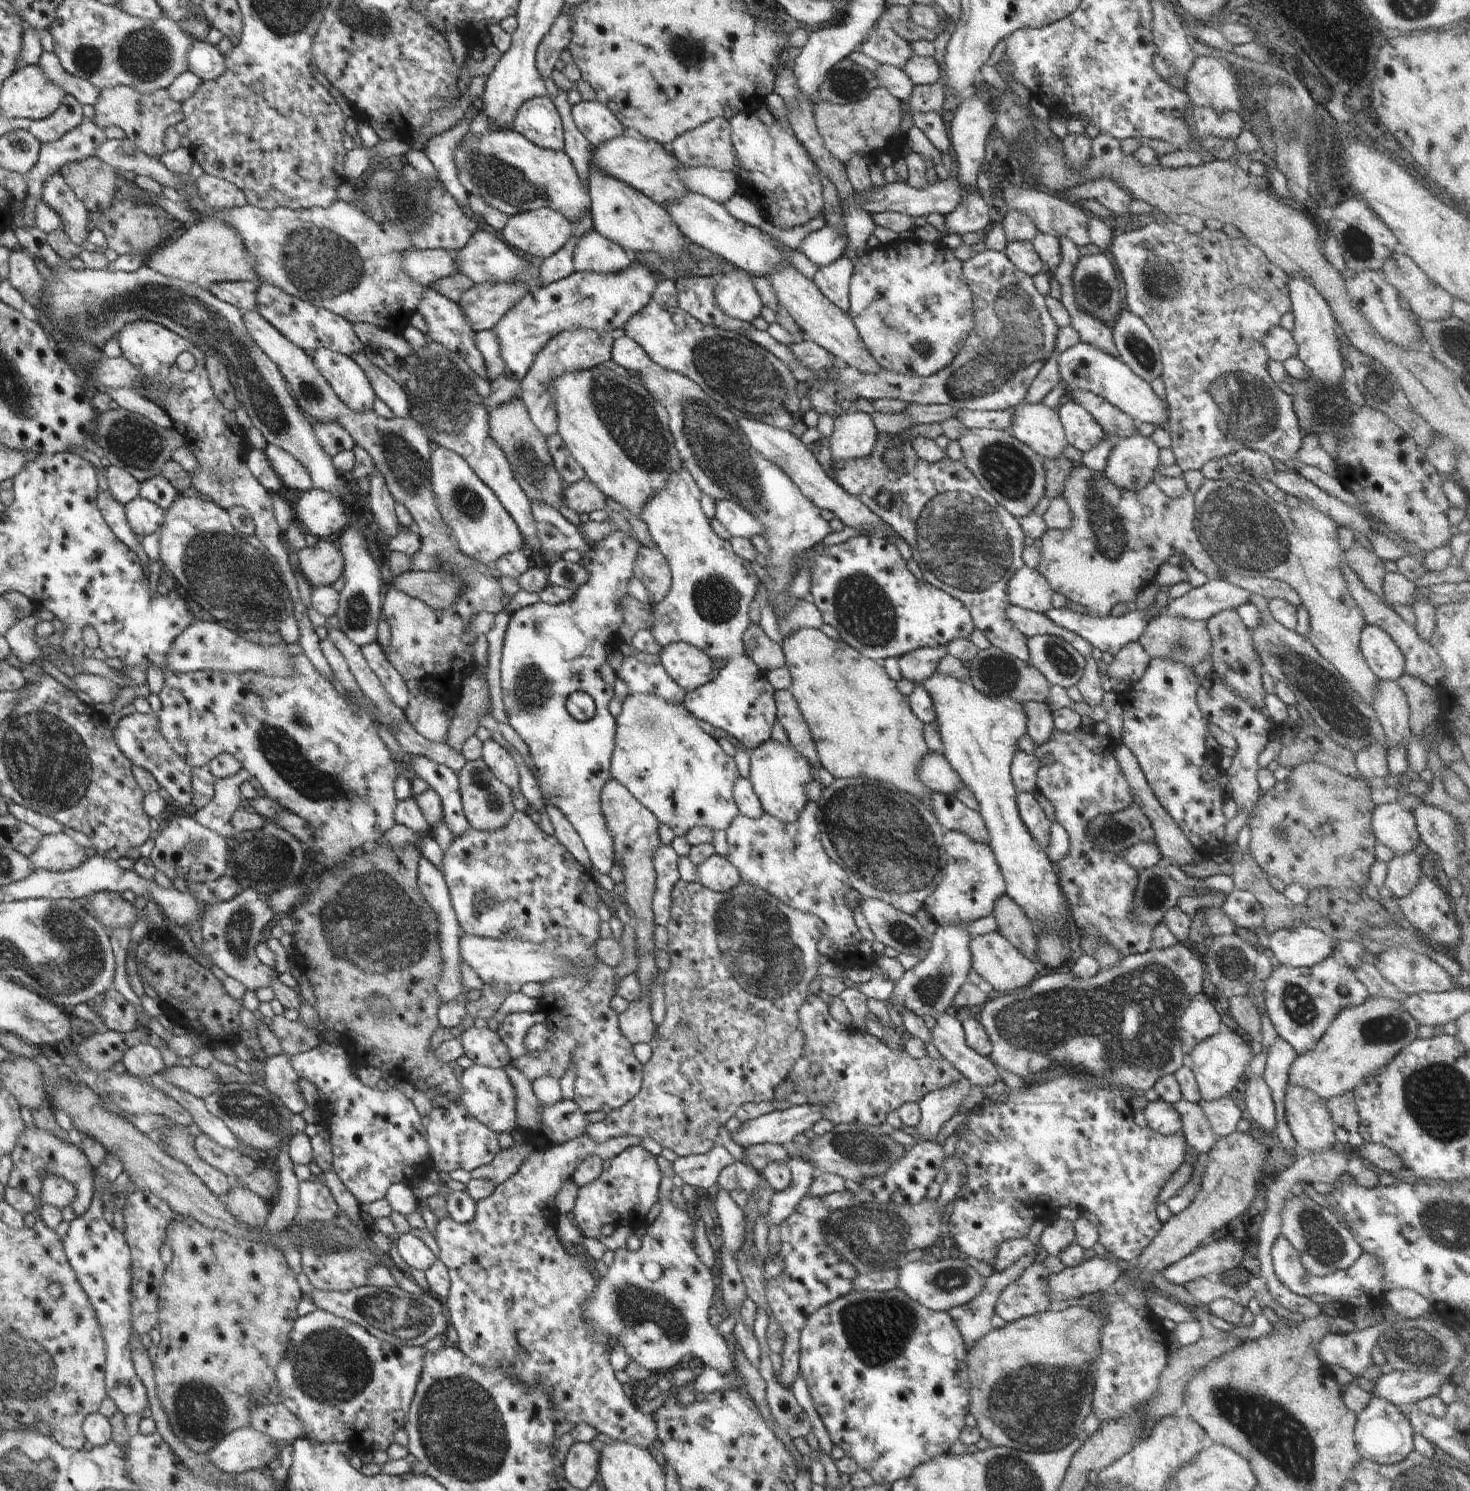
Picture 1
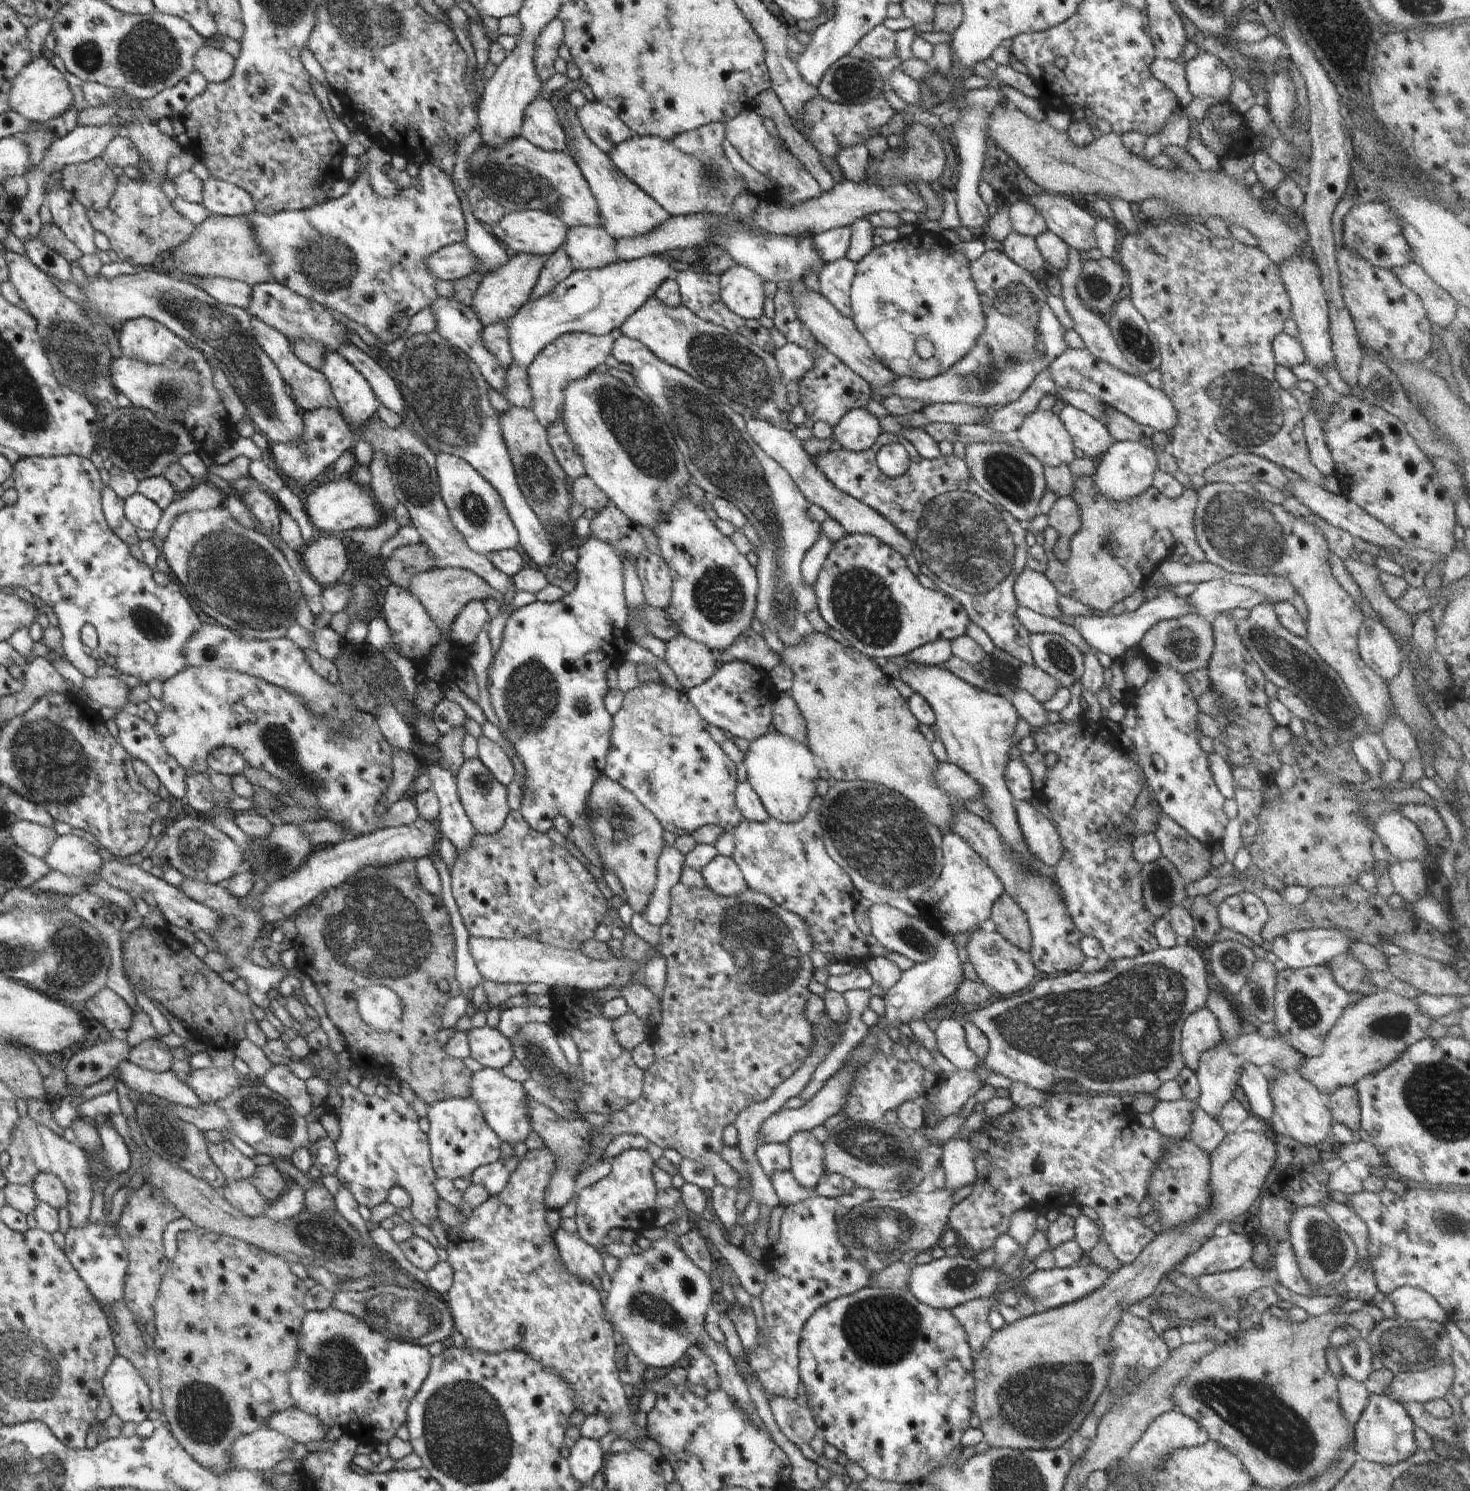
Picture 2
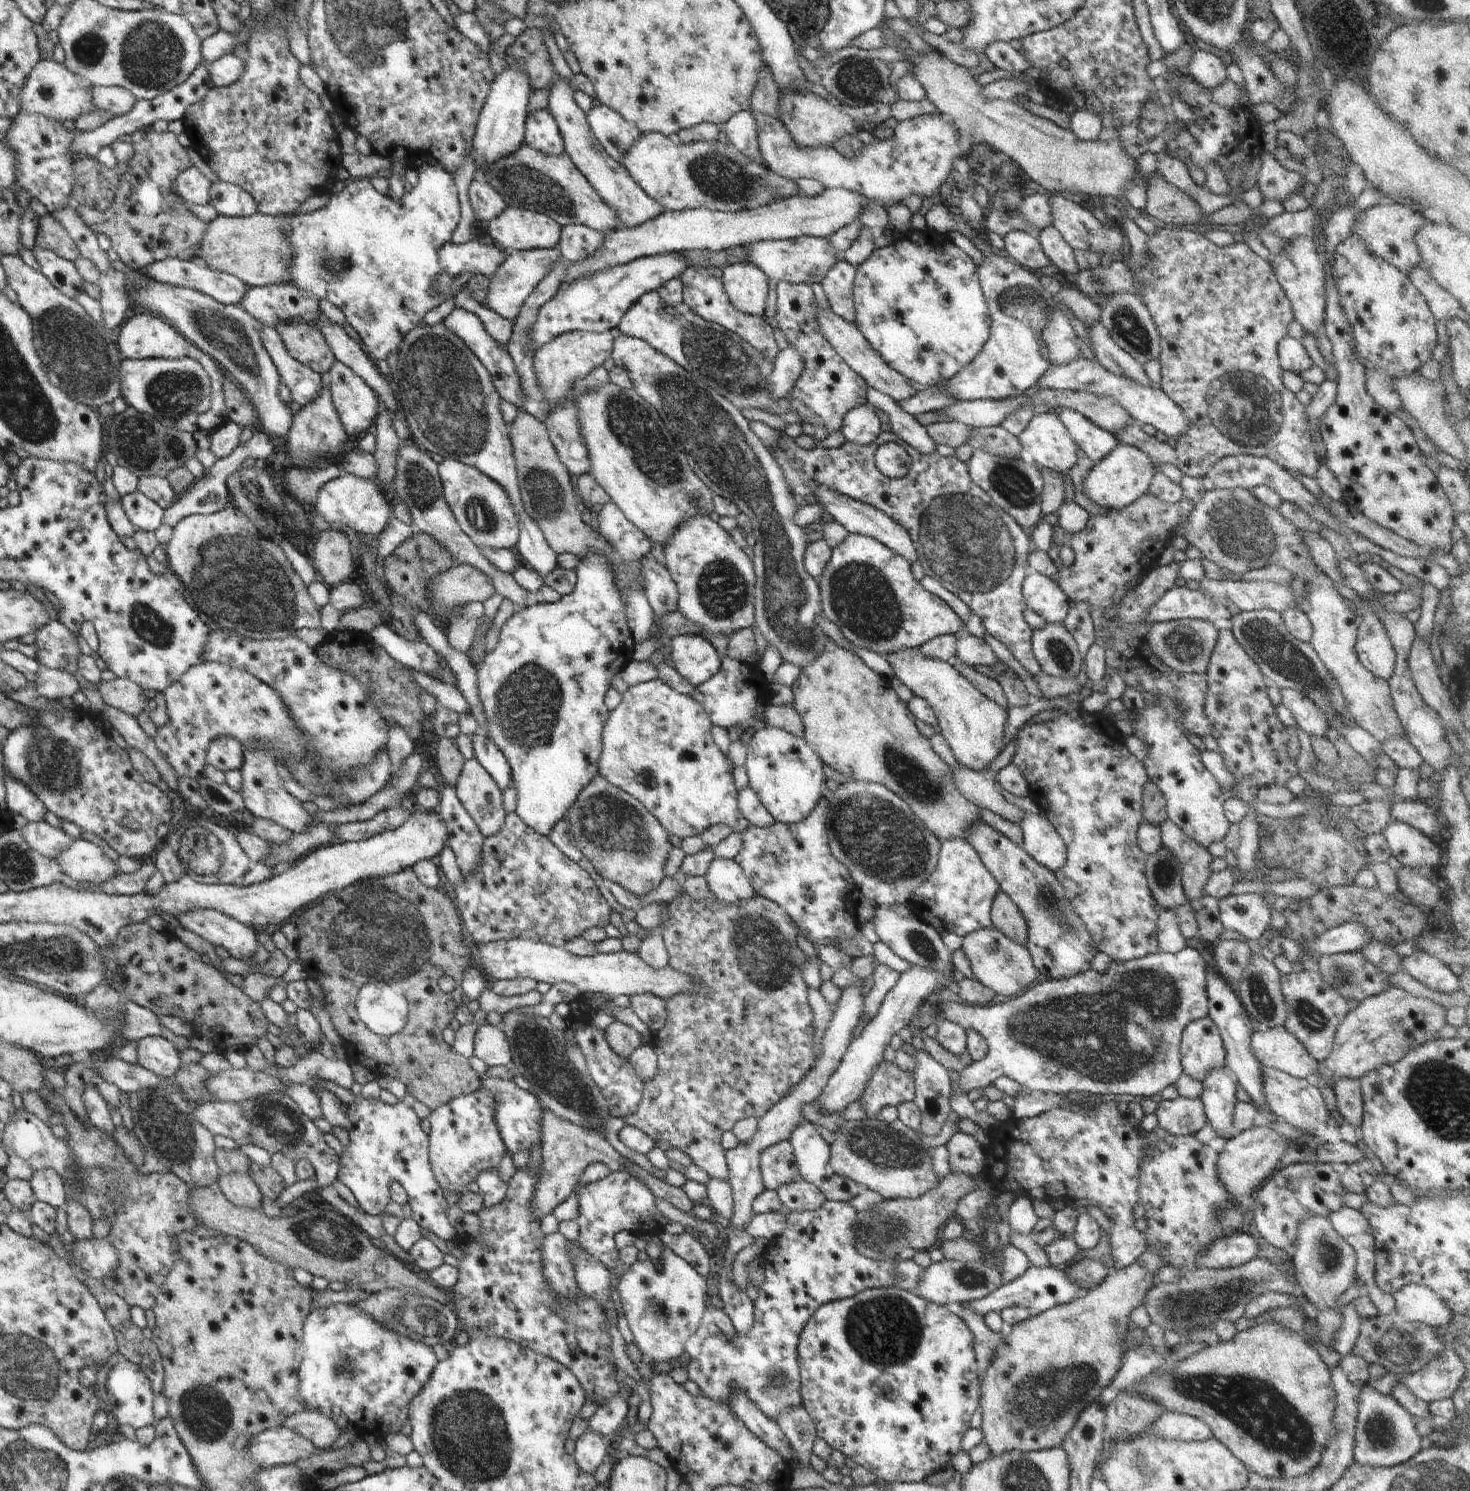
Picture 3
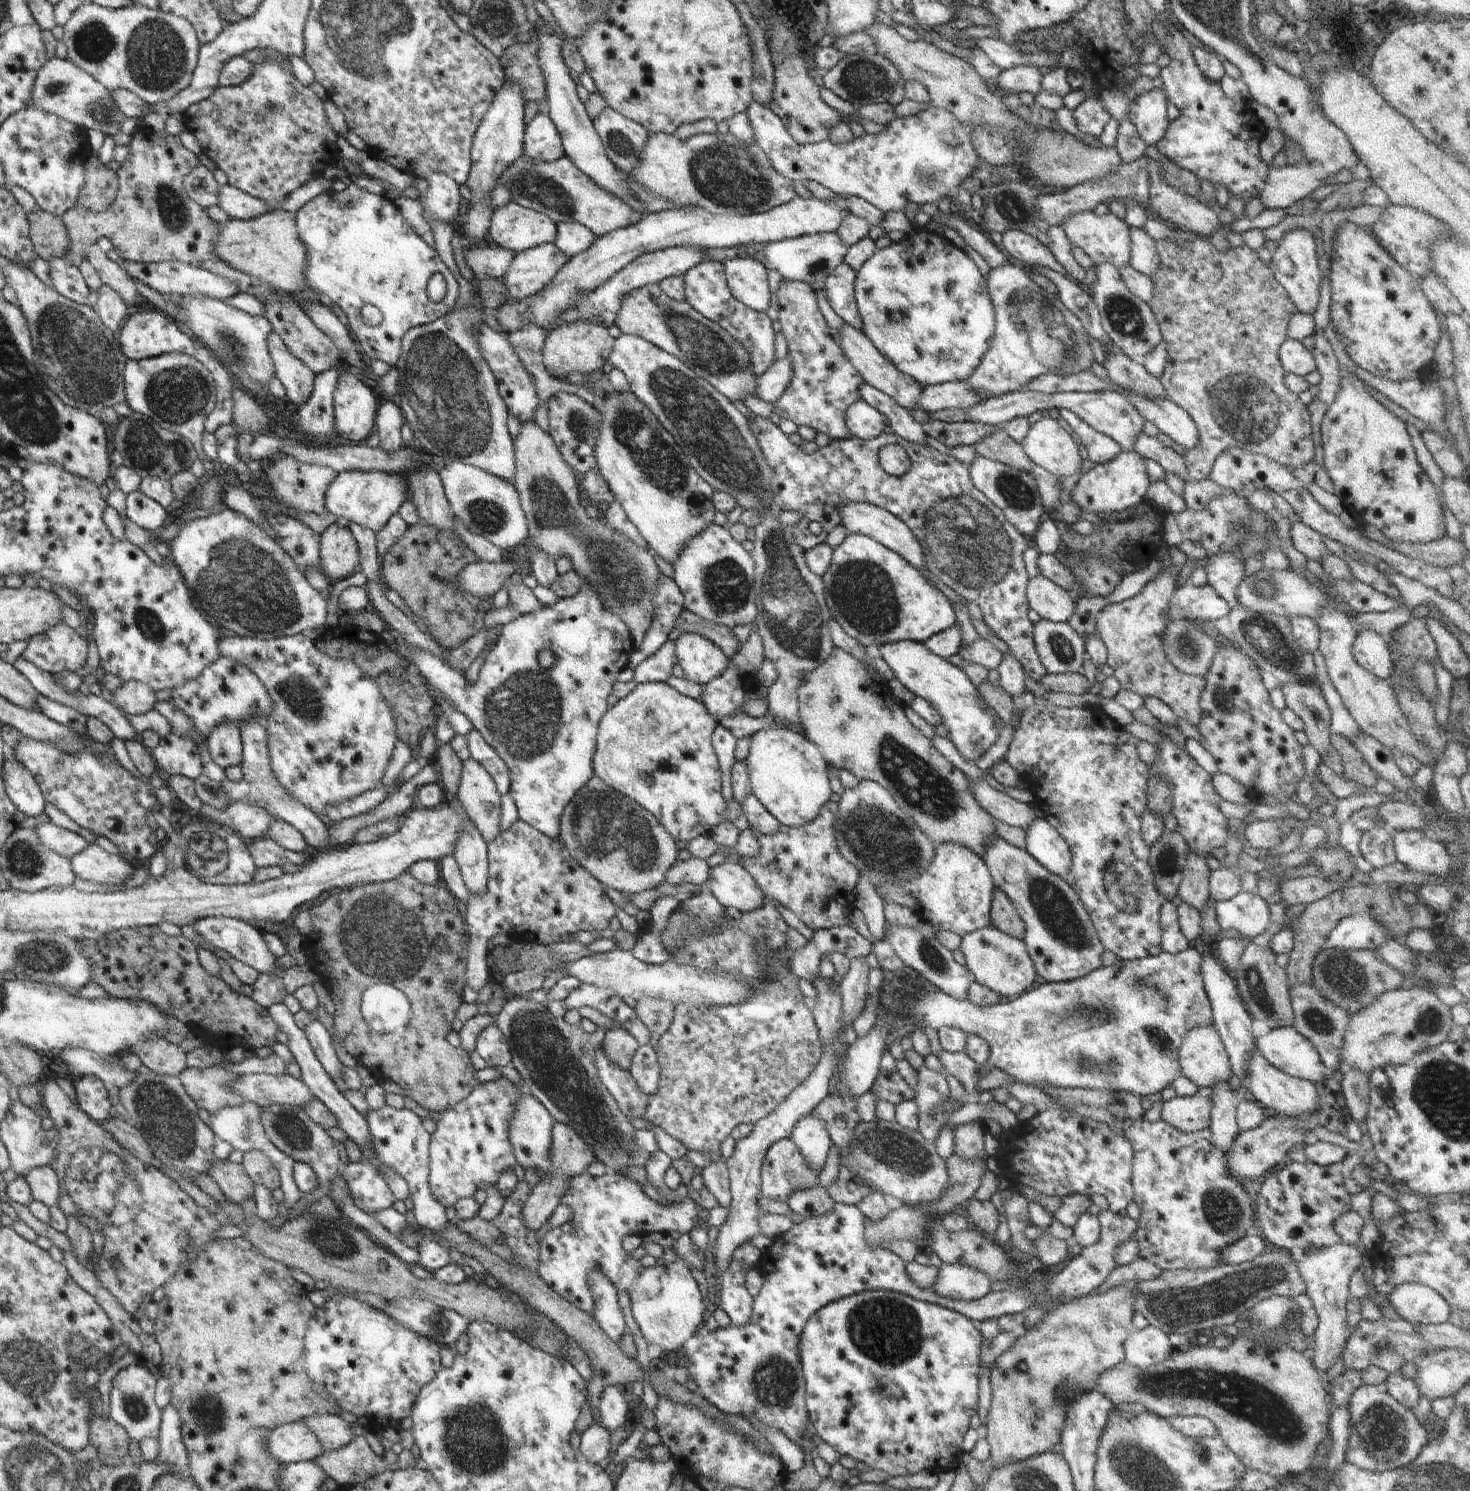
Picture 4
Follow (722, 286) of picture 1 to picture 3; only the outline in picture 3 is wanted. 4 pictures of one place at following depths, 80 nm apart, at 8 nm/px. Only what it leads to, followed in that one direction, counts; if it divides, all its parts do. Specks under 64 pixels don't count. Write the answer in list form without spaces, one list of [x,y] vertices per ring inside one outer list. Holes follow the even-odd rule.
[[[750,261],[725,264],[721,271],[732,306],[749,315],[764,316],[769,282],[766,274]]]

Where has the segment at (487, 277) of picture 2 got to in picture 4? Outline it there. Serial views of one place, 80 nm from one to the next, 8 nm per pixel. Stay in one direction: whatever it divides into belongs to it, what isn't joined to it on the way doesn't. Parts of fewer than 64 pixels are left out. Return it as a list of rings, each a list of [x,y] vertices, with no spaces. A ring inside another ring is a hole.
[[[554,243],[515,252],[512,264],[502,278],[509,292],[508,301],[528,298],[546,288],[568,259]]]

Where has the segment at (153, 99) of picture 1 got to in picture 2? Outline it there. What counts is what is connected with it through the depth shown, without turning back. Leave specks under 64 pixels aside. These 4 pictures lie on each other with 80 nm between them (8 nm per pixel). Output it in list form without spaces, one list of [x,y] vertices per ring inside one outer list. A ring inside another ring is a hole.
[[[124,92],[122,95],[120,95],[121,98],[118,101],[115,101],[115,104],[112,105],[105,105],[104,107],[91,107],[88,105],[86,108],[84,108],[81,111],[77,112],[77,124],[81,127],[99,127],[102,125],[122,125],[126,127],[126,130],[128,130],[128,134],[130,140],[134,143],[134,146],[136,147],[136,150],[138,153],[140,153],[140,162],[139,162],[139,173],[141,174],[140,180],[124,180],[123,177],[118,177],[116,182],[116,188],[113,192],[113,196],[110,199],[110,202],[108,203],[108,206],[106,208],[103,208],[102,210],[95,211],[95,210],[87,210],[87,217],[89,220],[89,223],[93,226],[93,229],[95,231],[101,232],[102,234],[105,234],[110,241],[111,249],[116,252],[116,254],[119,256],[120,262],[127,262],[130,263],[133,267],[136,267],[137,269],[140,268],[153,268],[160,259],[166,257],[167,255],[172,254],[175,250],[178,250],[179,246],[182,246],[182,243],[185,243],[193,234],[195,229],[195,224],[188,218],[186,218],[184,215],[180,214],[174,207],[173,202],[166,196],[164,191],[162,191],[162,183],[164,182],[164,179],[166,178],[165,173],[168,168],[168,160],[172,158],[172,156],[180,156],[182,152],[185,151],[185,148],[183,148],[178,141],[176,141],[176,138],[169,137],[168,135],[165,135],[157,125],[158,121],[153,121],[146,113],[143,112],[143,109],[139,106],[139,102],[137,99],[134,99],[131,95],[126,95]]]

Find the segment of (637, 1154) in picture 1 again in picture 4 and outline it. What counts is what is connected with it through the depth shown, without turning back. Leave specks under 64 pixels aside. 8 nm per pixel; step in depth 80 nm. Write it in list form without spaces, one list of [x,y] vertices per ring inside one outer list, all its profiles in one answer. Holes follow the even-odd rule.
[[[587,1170],[569,1178],[561,1204],[572,1211],[571,1221],[575,1231],[567,1233],[555,1228],[545,1240],[540,1240],[537,1273],[554,1292],[589,1315],[593,1314],[596,1306],[589,1275],[594,1271],[601,1272],[601,1279],[606,1277],[617,1288],[617,1292],[618,1289],[624,1289],[628,1293],[642,1272],[640,1259],[632,1257],[622,1247],[624,1236],[642,1237],[650,1233],[670,1233],[673,1230],[681,1235],[689,1233],[701,1220],[698,1214],[702,1209],[689,1197],[661,1205],[648,1198],[640,1185],[630,1178],[612,1172],[593,1177]]]

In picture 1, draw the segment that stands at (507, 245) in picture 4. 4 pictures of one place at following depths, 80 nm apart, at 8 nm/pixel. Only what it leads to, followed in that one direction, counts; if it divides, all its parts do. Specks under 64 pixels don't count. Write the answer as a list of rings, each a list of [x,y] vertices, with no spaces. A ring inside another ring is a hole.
[[[546,208],[534,209],[505,218],[501,239],[511,248],[522,250],[537,258],[537,262],[560,250],[574,235],[574,225],[558,211]]]

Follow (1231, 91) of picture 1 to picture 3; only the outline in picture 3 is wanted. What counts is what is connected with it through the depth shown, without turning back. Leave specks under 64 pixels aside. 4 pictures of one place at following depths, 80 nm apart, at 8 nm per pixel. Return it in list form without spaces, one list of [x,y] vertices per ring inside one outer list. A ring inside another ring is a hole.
[[[1195,49],[1191,57],[1187,66],[1188,74],[1205,89],[1213,91],[1228,79],[1227,65],[1218,56],[1203,49]]]

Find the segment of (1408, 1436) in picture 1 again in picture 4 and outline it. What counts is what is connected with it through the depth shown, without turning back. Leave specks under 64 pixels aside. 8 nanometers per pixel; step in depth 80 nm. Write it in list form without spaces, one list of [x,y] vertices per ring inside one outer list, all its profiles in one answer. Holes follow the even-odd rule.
[[[1360,1385],[1354,1390],[1348,1406],[1352,1432],[1349,1436],[1345,1460],[1359,1469],[1373,1473],[1401,1469],[1403,1466],[1410,1464],[1415,1458],[1418,1458],[1420,1451],[1429,1441],[1426,1437],[1429,1429],[1418,1420],[1415,1411],[1392,1398],[1383,1387]]]

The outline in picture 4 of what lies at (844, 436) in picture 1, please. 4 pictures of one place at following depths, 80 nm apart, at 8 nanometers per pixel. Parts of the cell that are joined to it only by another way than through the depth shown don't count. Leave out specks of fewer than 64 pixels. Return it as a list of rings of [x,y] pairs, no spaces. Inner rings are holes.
[[[864,399],[855,400],[847,409],[845,423],[850,429],[851,438],[870,440],[884,432],[884,416]]]

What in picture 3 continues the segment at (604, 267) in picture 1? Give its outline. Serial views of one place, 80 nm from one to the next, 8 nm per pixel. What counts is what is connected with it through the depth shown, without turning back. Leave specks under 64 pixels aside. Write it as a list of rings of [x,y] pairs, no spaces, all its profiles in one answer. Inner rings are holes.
[[[564,225],[561,227],[557,248],[560,250],[561,256],[569,263],[593,256],[606,236],[584,225]]]

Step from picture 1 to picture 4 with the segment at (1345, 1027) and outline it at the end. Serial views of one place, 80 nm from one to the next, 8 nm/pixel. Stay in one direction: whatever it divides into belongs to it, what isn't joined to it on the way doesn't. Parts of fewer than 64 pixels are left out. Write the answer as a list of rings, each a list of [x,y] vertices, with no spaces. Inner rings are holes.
[[[1407,985],[1383,992],[1374,1002],[1350,1016],[1341,1056],[1340,1071],[1344,1065],[1365,1073],[1386,1065],[1403,1065],[1416,1054],[1450,1040],[1454,1021],[1451,1008],[1445,1005],[1427,987]]]

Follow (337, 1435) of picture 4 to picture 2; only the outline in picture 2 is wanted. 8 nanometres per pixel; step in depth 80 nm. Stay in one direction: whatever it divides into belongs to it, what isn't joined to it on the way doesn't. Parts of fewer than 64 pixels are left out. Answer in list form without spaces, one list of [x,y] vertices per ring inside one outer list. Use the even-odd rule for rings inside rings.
[[[299,1408],[288,1409],[269,1418],[268,1428],[281,1432],[293,1441],[308,1444],[326,1438],[328,1428],[318,1417],[305,1413]]]

